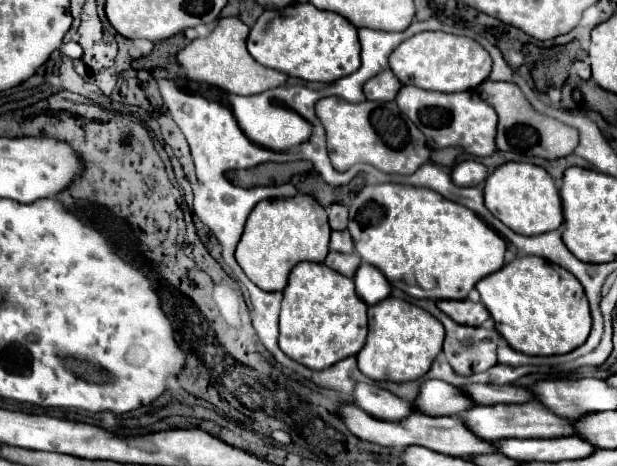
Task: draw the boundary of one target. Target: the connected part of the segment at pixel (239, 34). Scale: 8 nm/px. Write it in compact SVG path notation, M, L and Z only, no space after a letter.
M220 18L210 36L196 38L184 50L178 52L178 62L184 66L188 78L218 86L232 94L260 94L270 88L282 86L288 80L288 76L284 72L258 64L246 50L248 32L250 28L238 18Z

